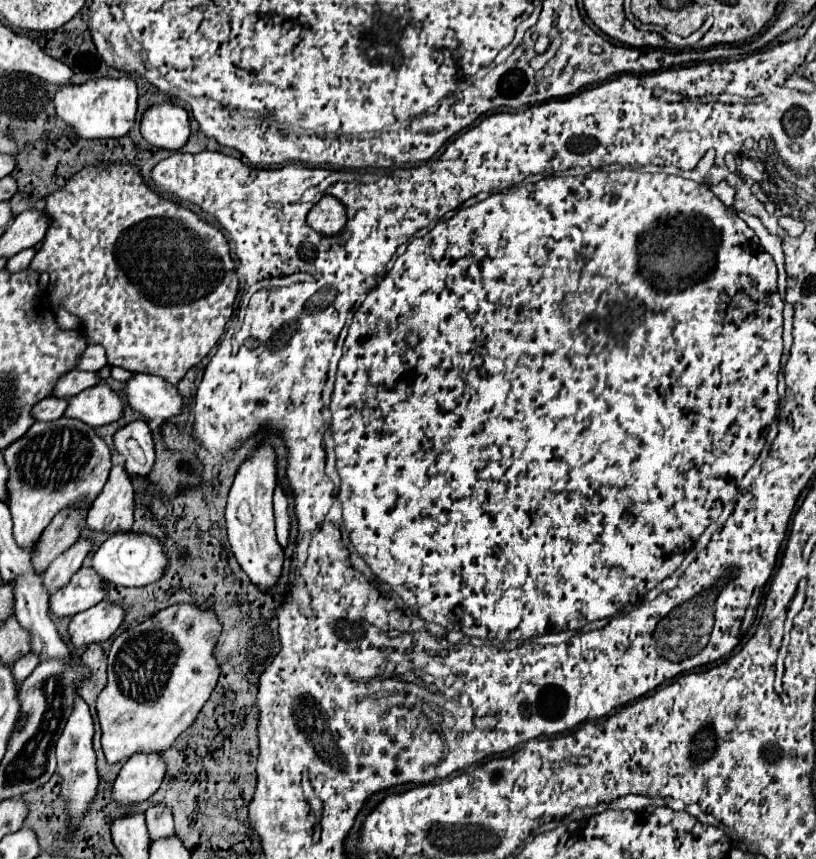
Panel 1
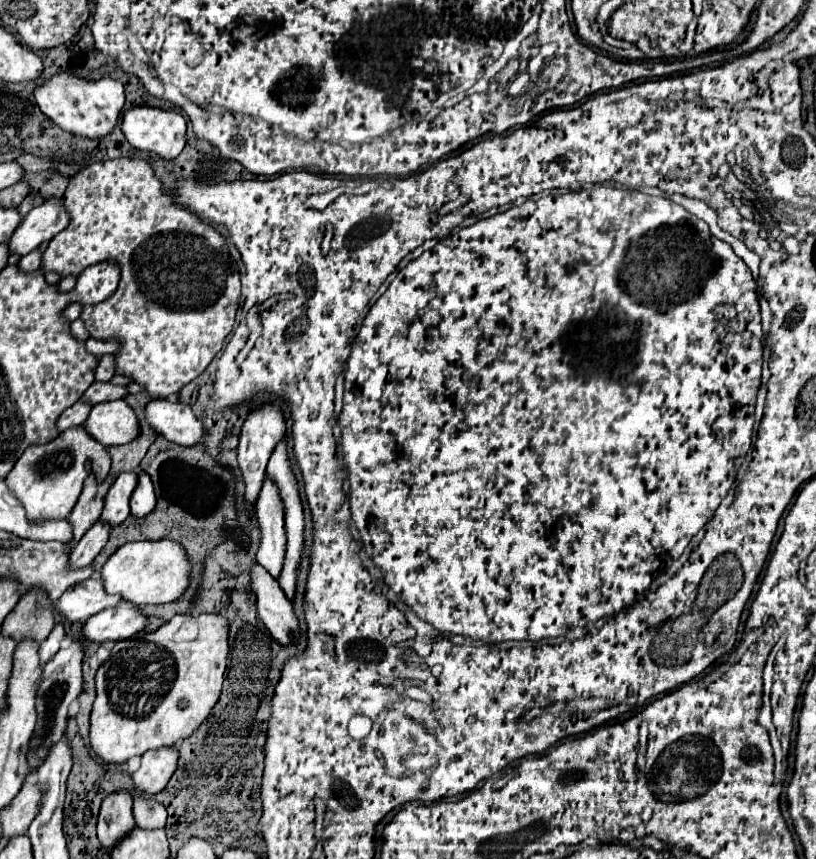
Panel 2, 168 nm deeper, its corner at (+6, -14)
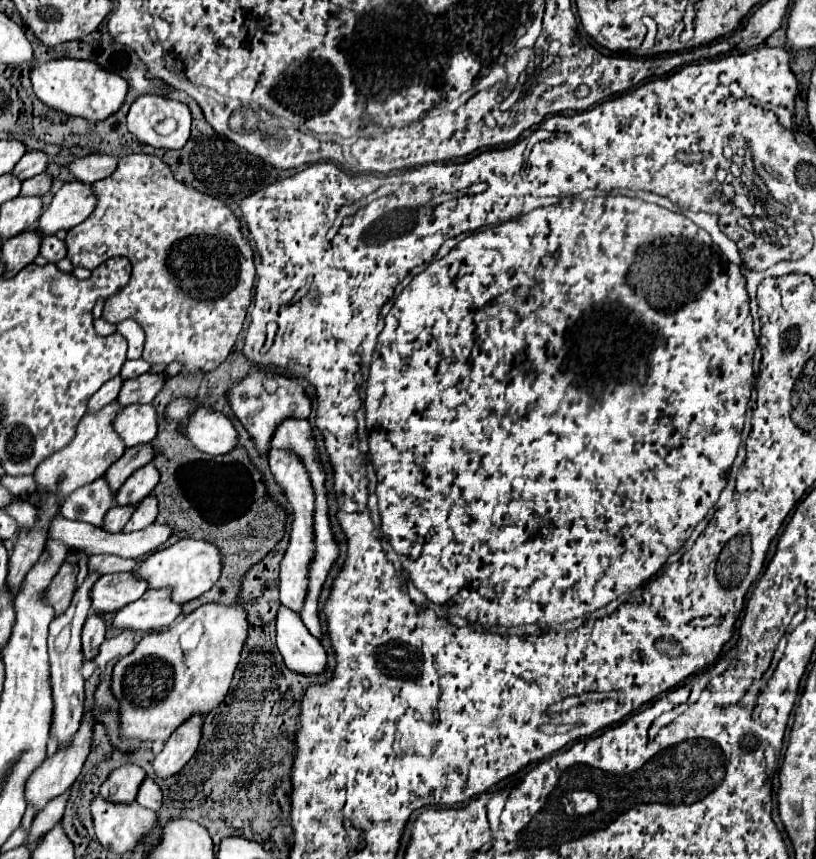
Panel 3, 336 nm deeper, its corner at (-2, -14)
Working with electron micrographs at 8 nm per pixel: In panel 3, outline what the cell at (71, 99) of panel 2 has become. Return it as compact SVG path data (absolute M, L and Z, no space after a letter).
M58 58L36 64L30 68L30 80L34 86L34 94L50 108L62 110L68 116L80 116L94 122L112 116L122 106L128 92L126 80L122 80L118 74L104 70L96 62L74 58Z

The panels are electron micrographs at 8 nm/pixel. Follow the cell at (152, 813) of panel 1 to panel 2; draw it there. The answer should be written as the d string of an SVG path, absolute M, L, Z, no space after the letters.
M152 798L134 800L134 820L142 830L156 830L166 826L166 808Z

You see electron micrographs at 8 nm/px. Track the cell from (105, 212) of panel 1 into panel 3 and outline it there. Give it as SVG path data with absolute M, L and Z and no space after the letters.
M148 154L120 158L116 172L98 180L92 188L98 204L82 224L68 230L68 258L74 266L90 270L114 256L124 256L132 264L128 284L108 298L102 318L112 324L126 318L136 320L146 332L142 358L150 364L182 362L188 372L218 368L242 330L256 276L254 252L242 236L238 216L222 200L178 182L168 164Z

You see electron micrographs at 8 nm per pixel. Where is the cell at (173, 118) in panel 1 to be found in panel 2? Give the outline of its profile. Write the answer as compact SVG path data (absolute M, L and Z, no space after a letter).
M146 106L130 108L124 112L122 132L134 148L152 152L164 160L176 158L186 144L186 120L180 112L166 112L166 110L158 110L158 108L146 108Z

